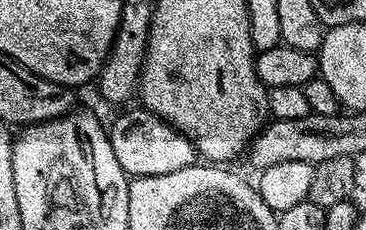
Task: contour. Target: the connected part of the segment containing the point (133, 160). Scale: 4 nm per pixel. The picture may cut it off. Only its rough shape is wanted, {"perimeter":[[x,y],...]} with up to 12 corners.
{"perimeter":[[152,111],[109,123],[128,177],[196,166],[195,147]]}

